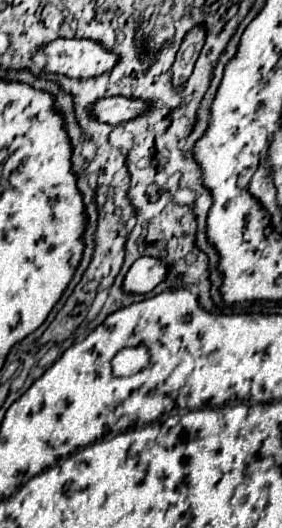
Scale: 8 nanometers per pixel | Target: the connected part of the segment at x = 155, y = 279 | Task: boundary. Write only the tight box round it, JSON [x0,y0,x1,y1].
[125,256,167,294]

